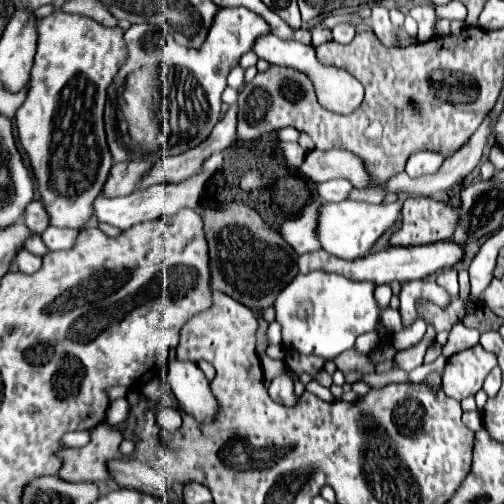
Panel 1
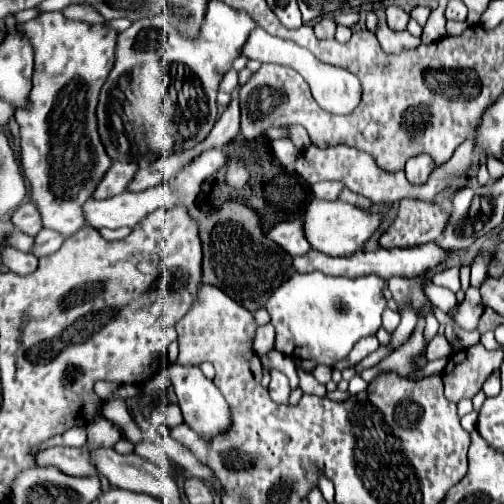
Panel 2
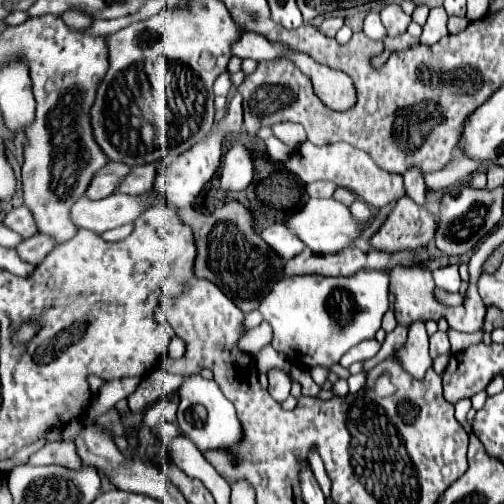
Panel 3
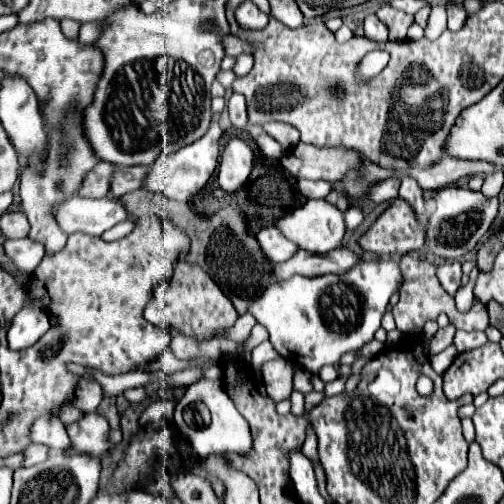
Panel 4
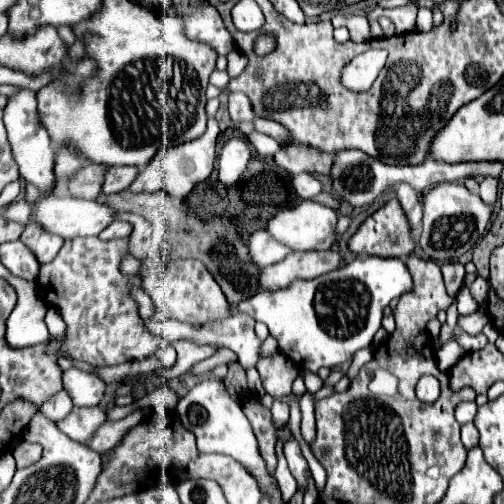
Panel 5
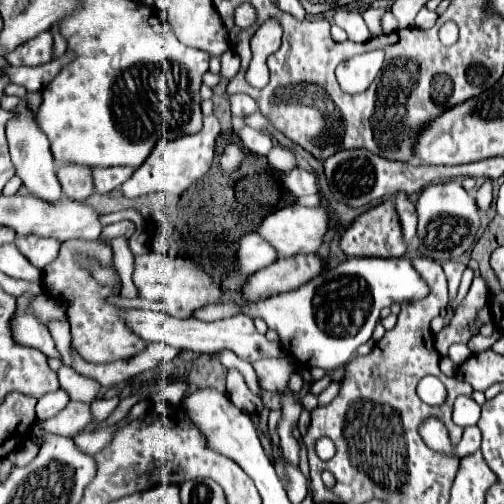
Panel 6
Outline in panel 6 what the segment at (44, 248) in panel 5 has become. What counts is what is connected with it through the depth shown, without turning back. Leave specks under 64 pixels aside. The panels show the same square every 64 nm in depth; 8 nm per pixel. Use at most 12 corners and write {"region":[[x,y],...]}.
{"region":[[16,238],[20,252],[40,270],[56,260],[60,240]]}

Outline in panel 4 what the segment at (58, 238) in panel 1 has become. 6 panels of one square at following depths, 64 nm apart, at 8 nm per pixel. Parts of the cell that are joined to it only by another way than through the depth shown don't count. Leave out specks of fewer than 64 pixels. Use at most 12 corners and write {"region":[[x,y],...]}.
{"region":[[8,240],[4,250],[18,268],[32,274],[44,258],[44,244]]}

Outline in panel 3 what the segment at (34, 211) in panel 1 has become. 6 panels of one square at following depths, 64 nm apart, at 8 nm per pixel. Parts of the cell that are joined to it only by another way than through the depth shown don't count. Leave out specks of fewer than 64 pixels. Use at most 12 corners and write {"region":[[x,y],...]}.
{"region":[[28,206],[12,208],[4,224],[24,238],[38,232]]}

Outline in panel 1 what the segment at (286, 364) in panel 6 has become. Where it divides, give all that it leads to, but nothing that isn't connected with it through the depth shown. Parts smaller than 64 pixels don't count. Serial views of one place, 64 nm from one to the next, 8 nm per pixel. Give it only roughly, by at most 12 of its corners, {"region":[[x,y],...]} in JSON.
{"region":[[288,376],[272,380],[270,398],[282,406],[298,404],[292,380]]}

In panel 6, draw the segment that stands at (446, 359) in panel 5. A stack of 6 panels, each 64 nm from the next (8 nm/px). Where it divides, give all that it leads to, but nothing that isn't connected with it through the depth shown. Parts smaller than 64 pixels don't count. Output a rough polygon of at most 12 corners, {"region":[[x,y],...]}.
{"region":[[452,344],[448,358],[460,366],[472,352],[466,344]]}

